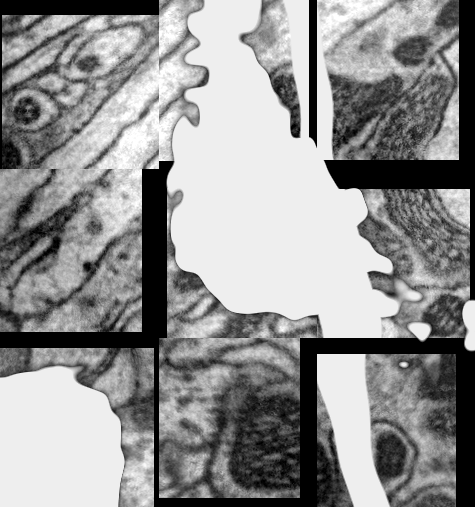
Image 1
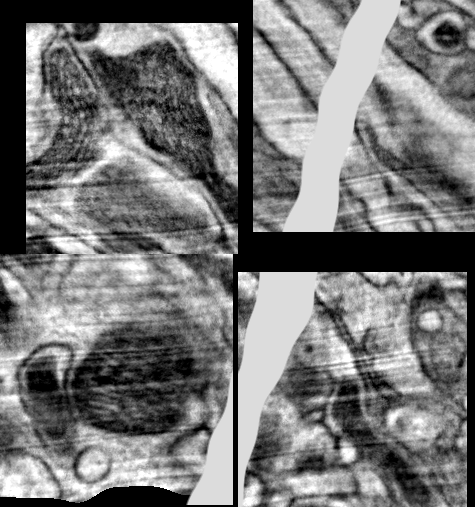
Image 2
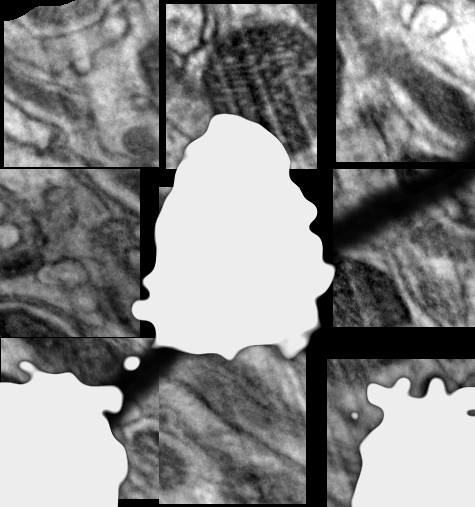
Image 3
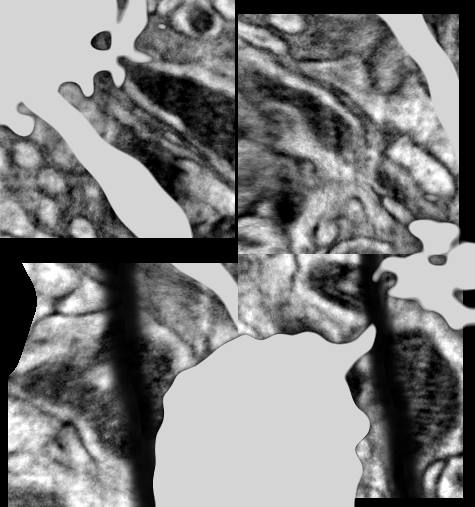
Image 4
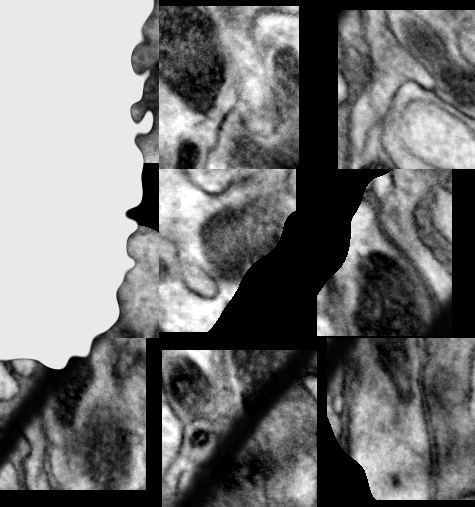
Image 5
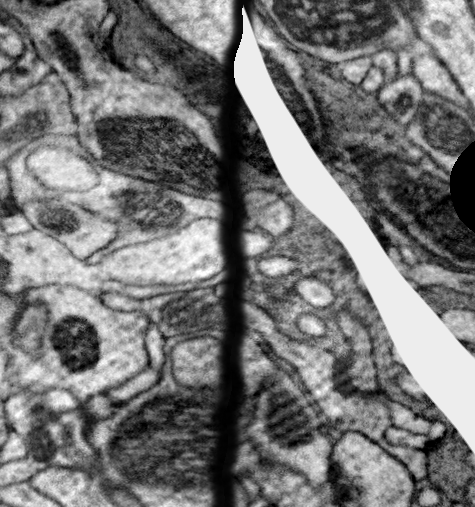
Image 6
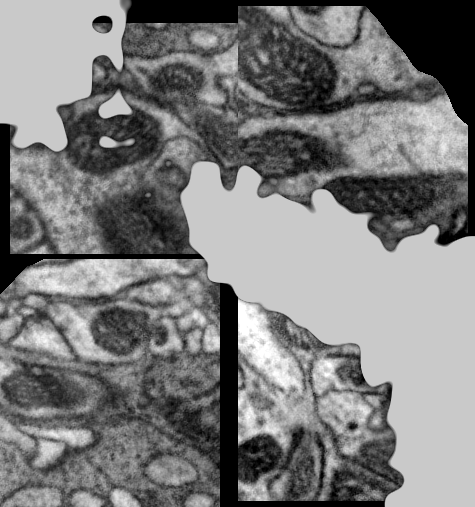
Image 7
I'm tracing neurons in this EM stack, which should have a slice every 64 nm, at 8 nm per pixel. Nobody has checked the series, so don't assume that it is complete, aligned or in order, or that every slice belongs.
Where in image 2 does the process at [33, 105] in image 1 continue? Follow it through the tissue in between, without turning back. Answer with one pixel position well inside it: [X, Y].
[444, 33]

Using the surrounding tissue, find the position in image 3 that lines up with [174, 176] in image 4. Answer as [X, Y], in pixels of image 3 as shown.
[98, 304]

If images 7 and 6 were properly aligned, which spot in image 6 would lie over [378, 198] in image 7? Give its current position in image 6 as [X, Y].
[187, 67]

